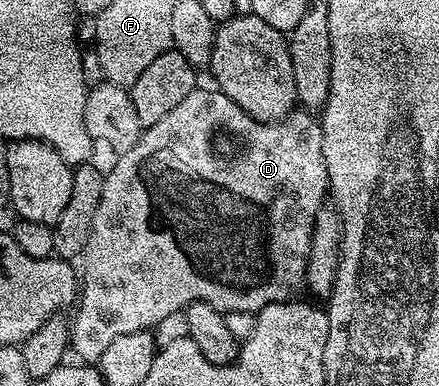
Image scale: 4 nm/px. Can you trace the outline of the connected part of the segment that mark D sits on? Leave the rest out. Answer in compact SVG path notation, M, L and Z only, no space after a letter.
M198 88L191 92L191 96L187 96L187 100L182 100L179 108L171 108L171 112L167 112L167 116L163 116L163 120L159 120L155 124L144 127L141 132L141 139L136 142L132 148L125 154L120 155L116 159L117 163L113 166L113 171L110 174L104 175L105 183L103 184L103 196L99 200L99 212L95 212L95 224L91 228L91 236L89 237L89 247L86 248L83 255L83 263L85 262L85 278L83 274L83 285L79 290L79 305L76 307L77 319L71 322L71 350L78 354L80 361L85 364L93 364L101 359L103 351L110 346L111 340L115 340L118 336L127 336L127 332L135 332L136 330L149 330L156 327L159 322L164 320L176 310L184 310L191 302L206 302L212 306L216 306L222 312L234 310L235 312L247 312L248 314L259 312L267 304L275 304L276 302L288 302L296 299L297 294L302 292L306 285L305 270L308 268L309 249L312 246L312 232L315 224L316 214L321 209L326 201L327 195L330 193L329 177L327 176L327 164L323 156L323 136L321 135L321 123L308 110L297 108L293 113L288 114L286 118L279 122L256 122L251 115L243 112L243 108L239 108L239 104L235 104L231 99L222 94L216 88L204 90Z

